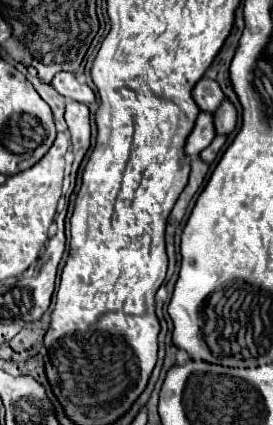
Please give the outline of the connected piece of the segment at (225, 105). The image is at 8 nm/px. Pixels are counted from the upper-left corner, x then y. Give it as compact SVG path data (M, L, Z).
M227 99L213 113L213 123L215 123L215 135L229 135L235 129L237 111L235 111L235 107Z

